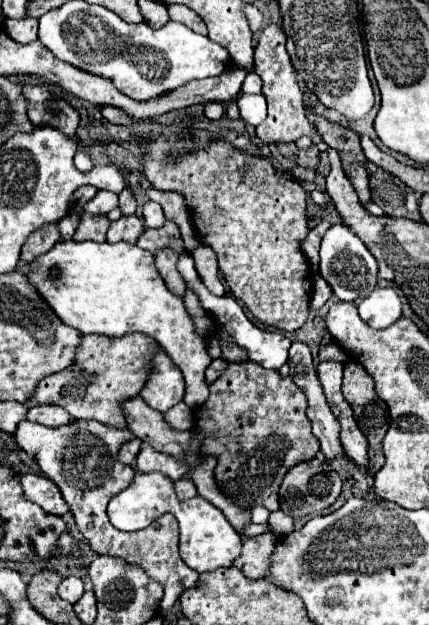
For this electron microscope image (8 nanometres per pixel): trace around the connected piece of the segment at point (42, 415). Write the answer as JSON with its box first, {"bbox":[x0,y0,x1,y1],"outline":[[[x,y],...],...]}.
{"bbox":[26,405,72,427],"outline":[[[40,405],[40,407],[32,407],[28,409],[26,413],[26,419],[30,421],[36,421],[36,423],[42,423],[46,427],[62,427],[62,425],[68,425],[72,421],[72,417],[62,409],[62,407],[50,407],[50,405]]]}

